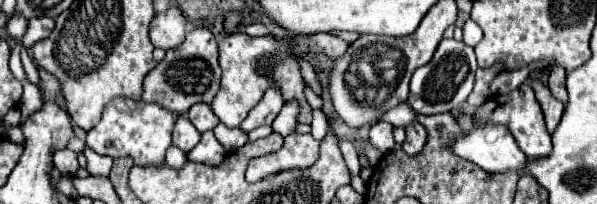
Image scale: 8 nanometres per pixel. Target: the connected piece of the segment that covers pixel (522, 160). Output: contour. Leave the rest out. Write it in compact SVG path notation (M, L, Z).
M471 125L469 135L453 143L453 151L463 159L477 163L489 173L503 175L507 171L525 171L529 157L519 149L513 135L503 125Z

